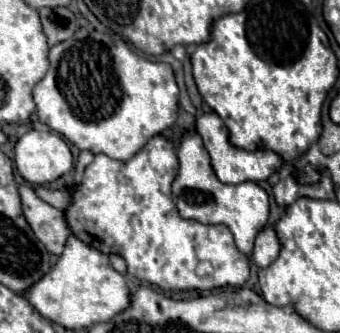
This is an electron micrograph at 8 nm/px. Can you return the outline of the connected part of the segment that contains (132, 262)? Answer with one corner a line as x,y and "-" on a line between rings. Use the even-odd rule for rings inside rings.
164,135
152,137
130,161
116,161
116,159
110,159
110,157
106,157
106,155
96,155
94,161
92,161
90,165
86,165
86,169
84,169
82,185
70,189
70,193
72,193
72,205
66,209
68,227
70,227
70,231
72,231
78,239
82,239
82,241
86,241
86,243
92,241
92,243
88,243
88,245
100,249
102,253
106,253
106,255
116,253
116,255
124,257
130,275
134,275
136,279
140,279
140,281
144,281
144,283
158,285
158,287
164,289
164,291
190,291
190,289
202,291
202,289
214,289
214,287
224,287
224,285
242,287
242,285
248,281
248,275
250,275
250,259
248,259
242,251
238,251
238,247
236,247
236,243
234,243
234,237
232,237
232,233
230,233
228,227
224,227
224,225
202,225
202,223
198,223
198,221
182,219
182,217
178,215
176,205
174,205
174,201
172,201
172,197
170,197
170,185
172,185
174,177
176,177
176,153
174,153
172,143
170,143

